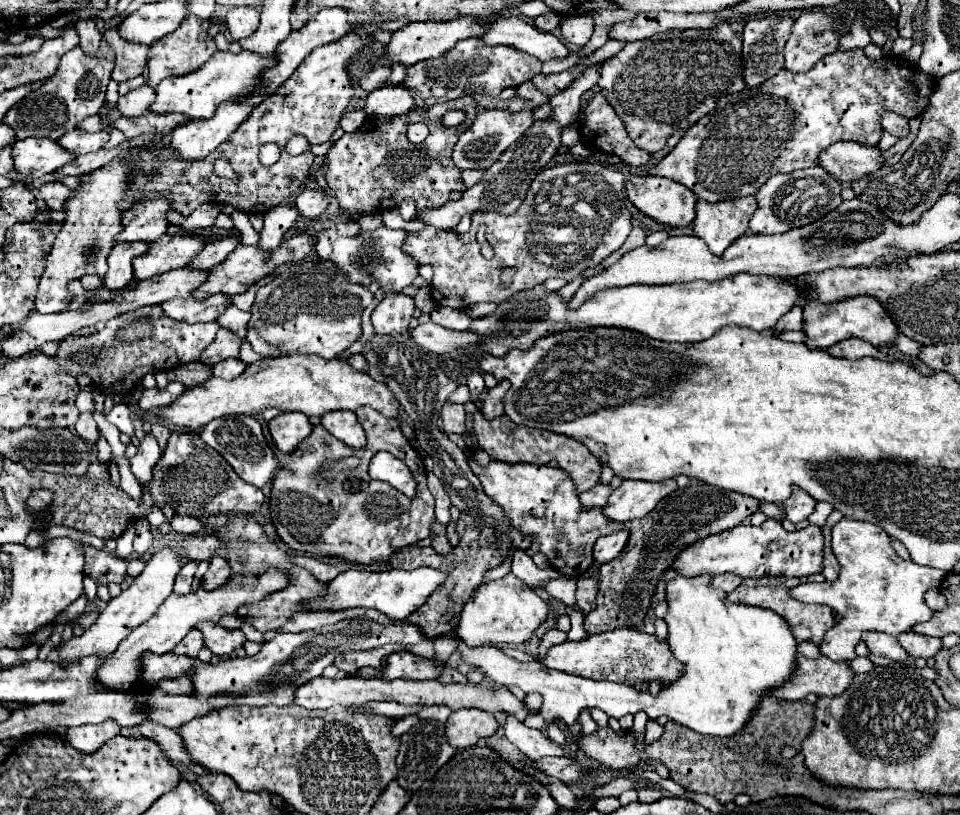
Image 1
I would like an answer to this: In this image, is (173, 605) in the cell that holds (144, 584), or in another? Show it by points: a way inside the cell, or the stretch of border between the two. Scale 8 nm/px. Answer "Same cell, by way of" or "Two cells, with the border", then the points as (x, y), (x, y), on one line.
Two cells, with the border (109, 657), (116, 651), (120, 642), (130, 635), (134, 628), (147, 622), (156, 613), (160, 604), (173, 591)

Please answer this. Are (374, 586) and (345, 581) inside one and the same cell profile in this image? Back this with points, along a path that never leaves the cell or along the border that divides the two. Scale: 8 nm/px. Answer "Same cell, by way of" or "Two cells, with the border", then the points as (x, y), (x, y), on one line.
Same cell, by way of (360, 589)

